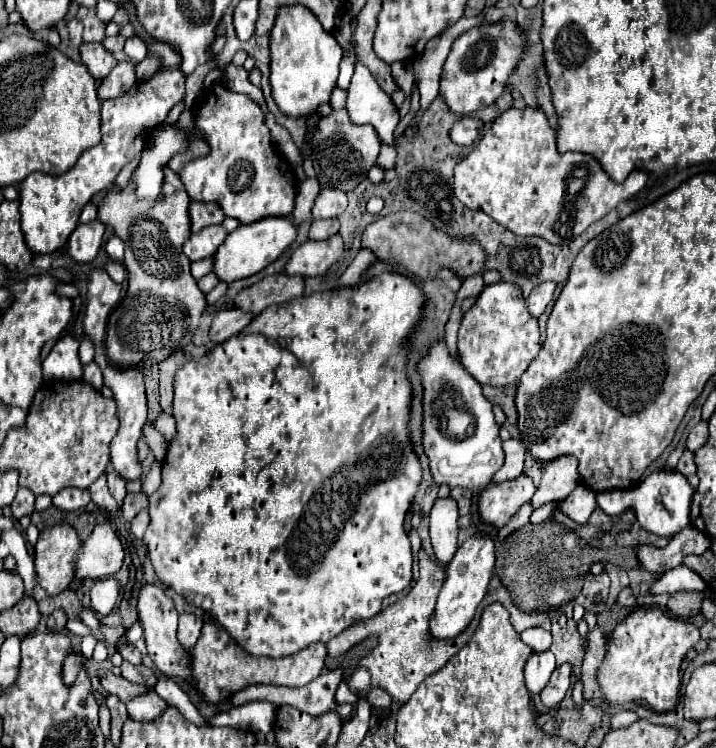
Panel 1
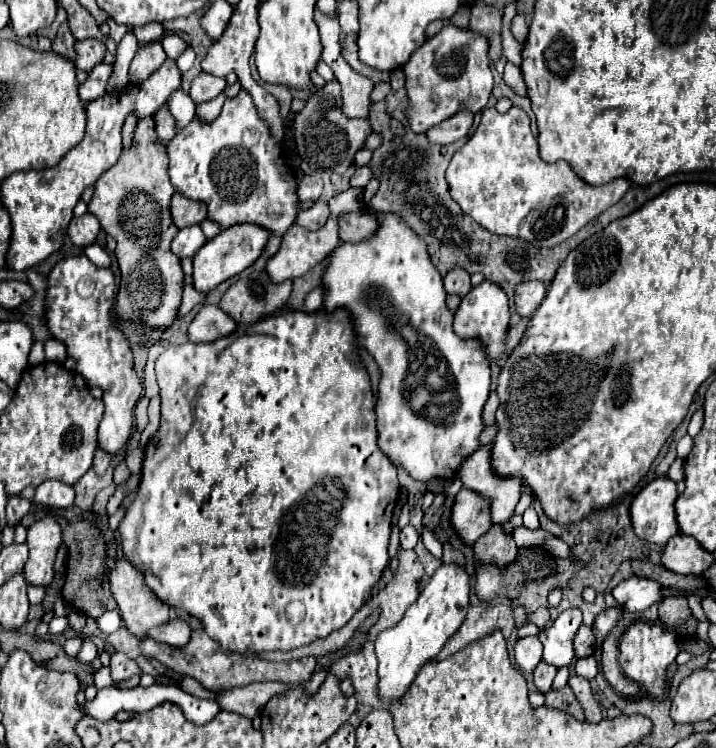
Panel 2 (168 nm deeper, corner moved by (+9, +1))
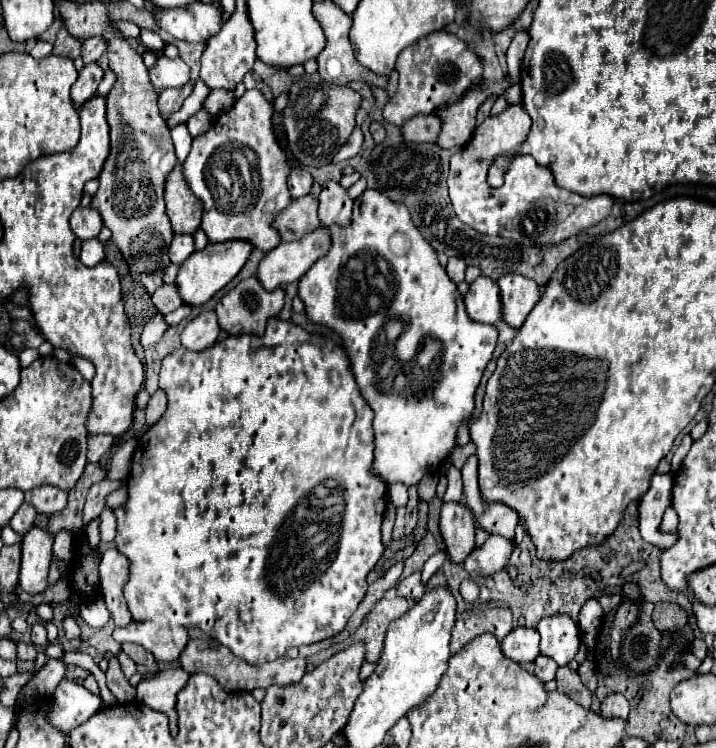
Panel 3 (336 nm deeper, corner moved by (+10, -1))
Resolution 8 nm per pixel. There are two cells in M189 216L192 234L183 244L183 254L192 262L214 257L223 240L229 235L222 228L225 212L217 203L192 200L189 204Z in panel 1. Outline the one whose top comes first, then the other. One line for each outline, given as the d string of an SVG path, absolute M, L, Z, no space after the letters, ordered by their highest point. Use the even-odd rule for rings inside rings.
M195 200L189 204L189 216L191 220L192 234L198 233L209 225L222 224L226 218L221 206L214 202L198 202Z
M222 224L209 225L198 233L191 234L190 239L183 244L183 254L192 262L214 257L227 235L229 232L222 228Z

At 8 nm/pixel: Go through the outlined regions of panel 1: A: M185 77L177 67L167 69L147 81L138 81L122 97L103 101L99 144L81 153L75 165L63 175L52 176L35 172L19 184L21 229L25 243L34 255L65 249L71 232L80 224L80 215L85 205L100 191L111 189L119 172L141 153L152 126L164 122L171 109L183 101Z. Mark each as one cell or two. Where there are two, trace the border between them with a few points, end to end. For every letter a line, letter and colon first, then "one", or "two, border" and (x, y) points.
A: one

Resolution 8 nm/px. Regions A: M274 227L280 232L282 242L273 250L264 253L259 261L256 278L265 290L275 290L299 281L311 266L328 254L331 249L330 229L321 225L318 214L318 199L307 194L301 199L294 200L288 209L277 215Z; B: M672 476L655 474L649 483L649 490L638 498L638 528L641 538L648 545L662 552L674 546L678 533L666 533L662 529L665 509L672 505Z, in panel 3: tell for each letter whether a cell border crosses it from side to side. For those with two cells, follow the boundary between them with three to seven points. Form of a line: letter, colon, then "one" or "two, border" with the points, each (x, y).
A: two, border (321, 225), (300, 237), (282, 241)
B: one

